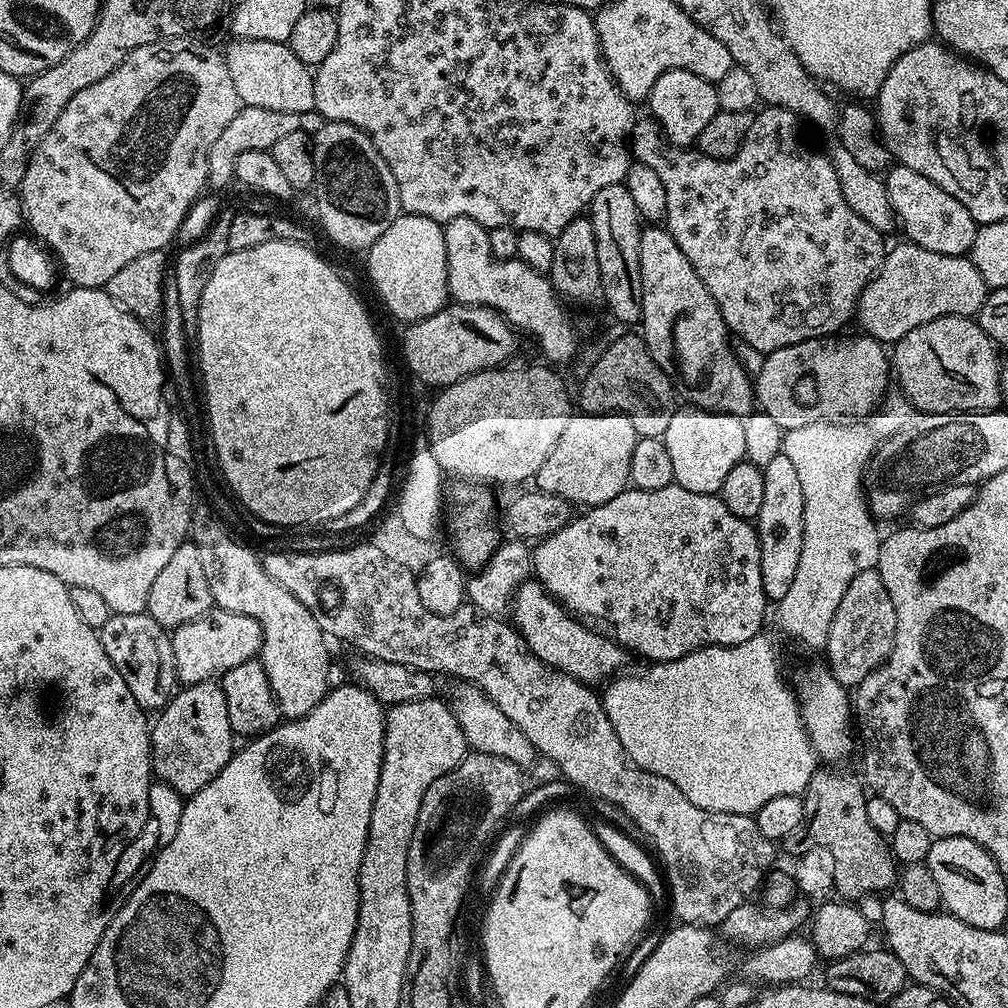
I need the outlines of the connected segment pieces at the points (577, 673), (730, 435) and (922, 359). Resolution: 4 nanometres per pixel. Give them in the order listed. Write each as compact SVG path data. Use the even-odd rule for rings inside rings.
M529 578L516 589L510 601L510 620L520 633L528 650L533 652L543 664L555 668L557 672L572 676L589 686L603 685L617 674L625 671L624 663L630 659L623 644L616 643L611 635L603 636L583 624L539 580Z
M684 406L677 410L670 418L670 426L666 426L662 437L666 451L670 454L670 462L674 466L674 482L694 494L717 495L726 474L730 474L730 470L734 470L734 466L738 466L738 462L745 459L746 437L743 428L744 421L738 416L706 412L695 406Z
M943 316L934 318L934 322L926 322L922 326L914 326L910 334L895 341L891 349L890 360L894 372L900 375L899 391L903 393L913 409L925 412L979 412L992 410L1001 403L1000 370L1001 361L996 361L997 345L992 343L979 323L966 316Z

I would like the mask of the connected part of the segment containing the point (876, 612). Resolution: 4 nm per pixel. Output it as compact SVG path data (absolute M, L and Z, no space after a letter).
M871 568L854 574L854 582L846 586L846 594L842 594L842 602L838 602L838 611L834 614L834 622L830 622L826 641L826 664L834 678L845 686L861 684L888 659L897 626L894 602L890 602L890 594L886 594L879 572Z

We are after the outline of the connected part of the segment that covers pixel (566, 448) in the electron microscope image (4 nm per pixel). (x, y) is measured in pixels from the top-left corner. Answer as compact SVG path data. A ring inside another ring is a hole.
M580 412L573 414L562 429L562 435L554 450L546 457L546 462L537 470L534 484L539 491L554 494L567 500L573 506L584 504L588 508L596 508L599 504L610 502L610 498L618 498L630 484L630 460L634 455L634 446L638 437L634 430L634 422L617 412Z

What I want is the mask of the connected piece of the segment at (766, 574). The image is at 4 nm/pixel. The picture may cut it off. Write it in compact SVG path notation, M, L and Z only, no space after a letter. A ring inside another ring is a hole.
M784 455L771 459L764 467L762 510L758 510L754 527L760 539L763 592L778 604L794 584L798 558L802 558L804 537L804 499L802 481L794 470L794 462Z

